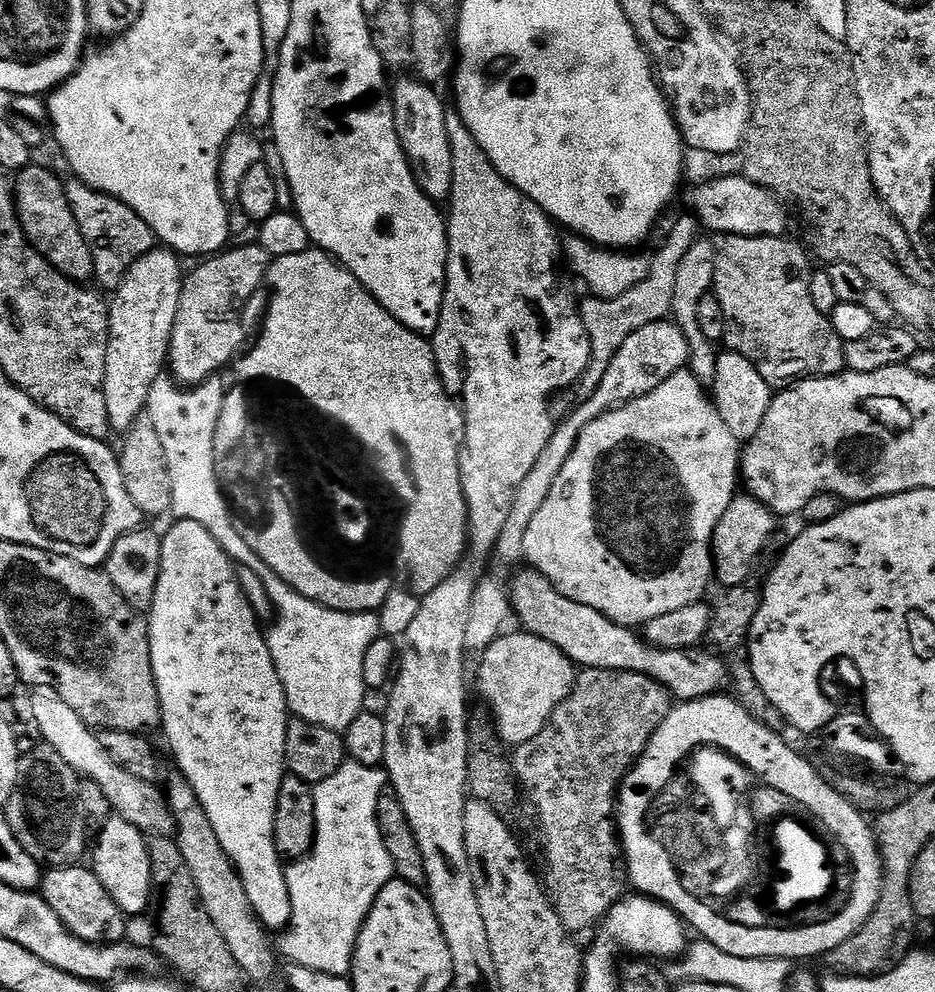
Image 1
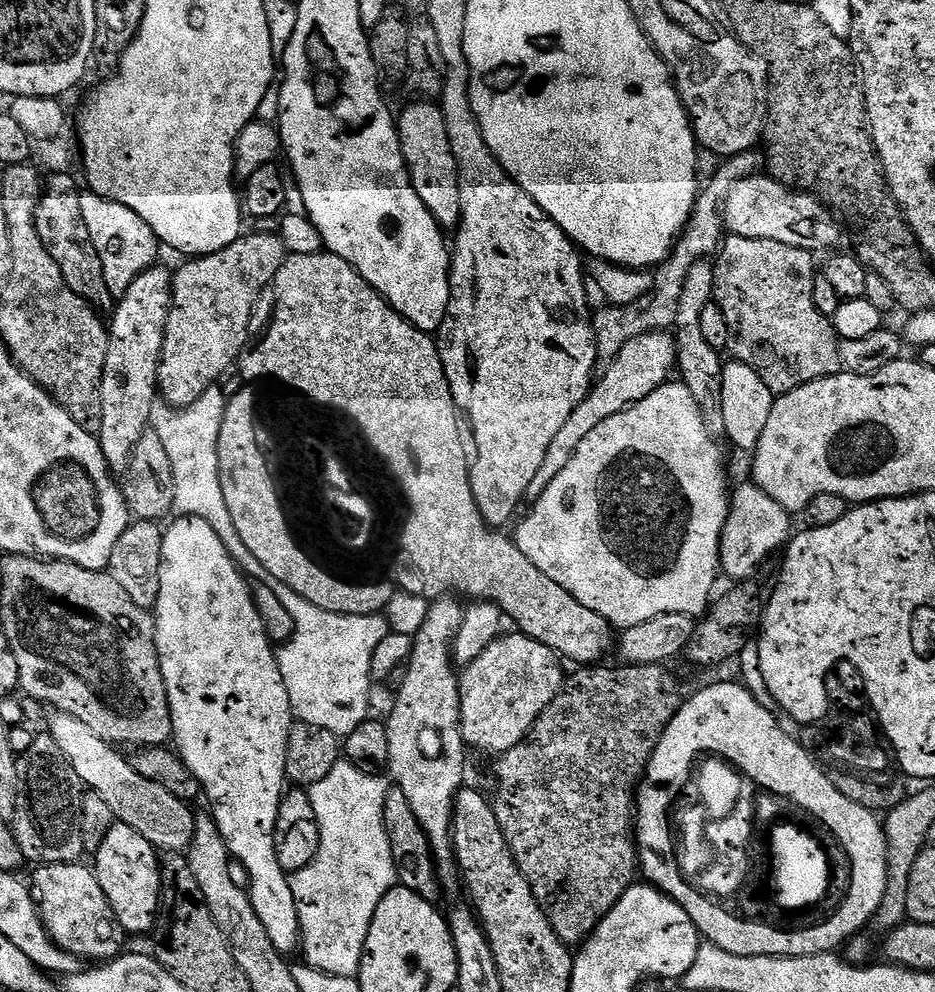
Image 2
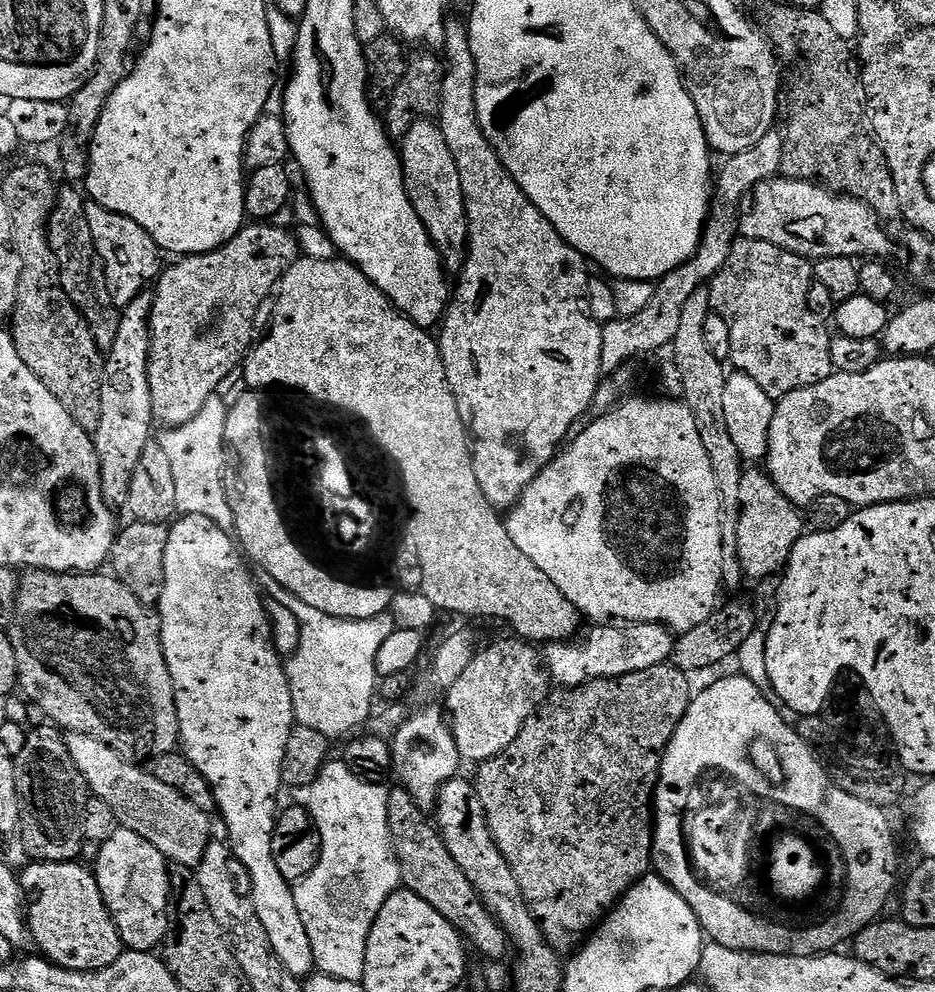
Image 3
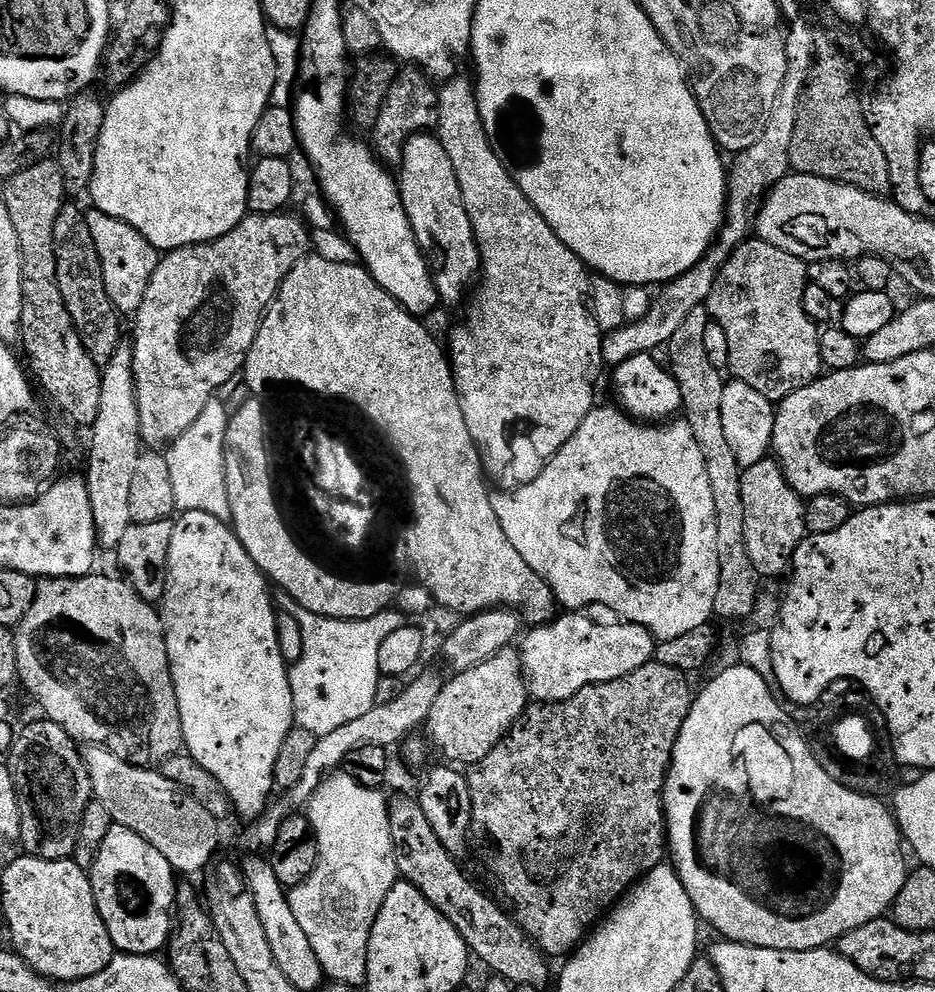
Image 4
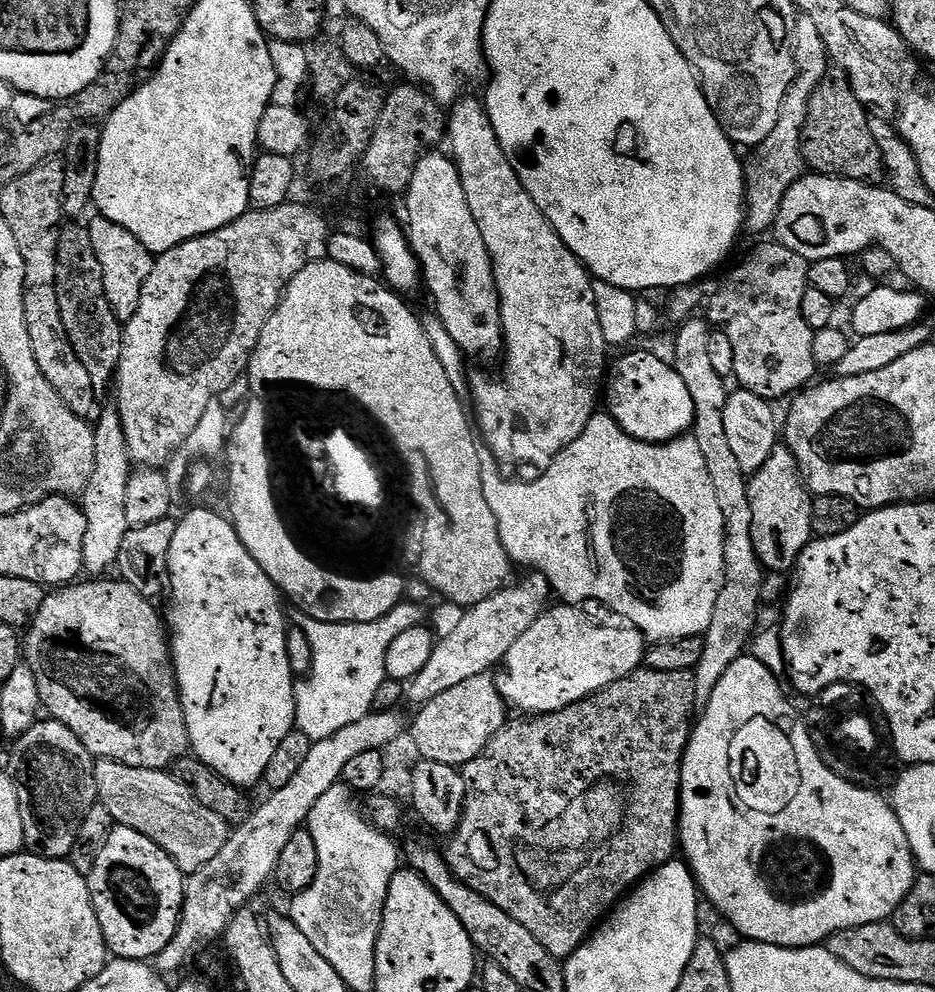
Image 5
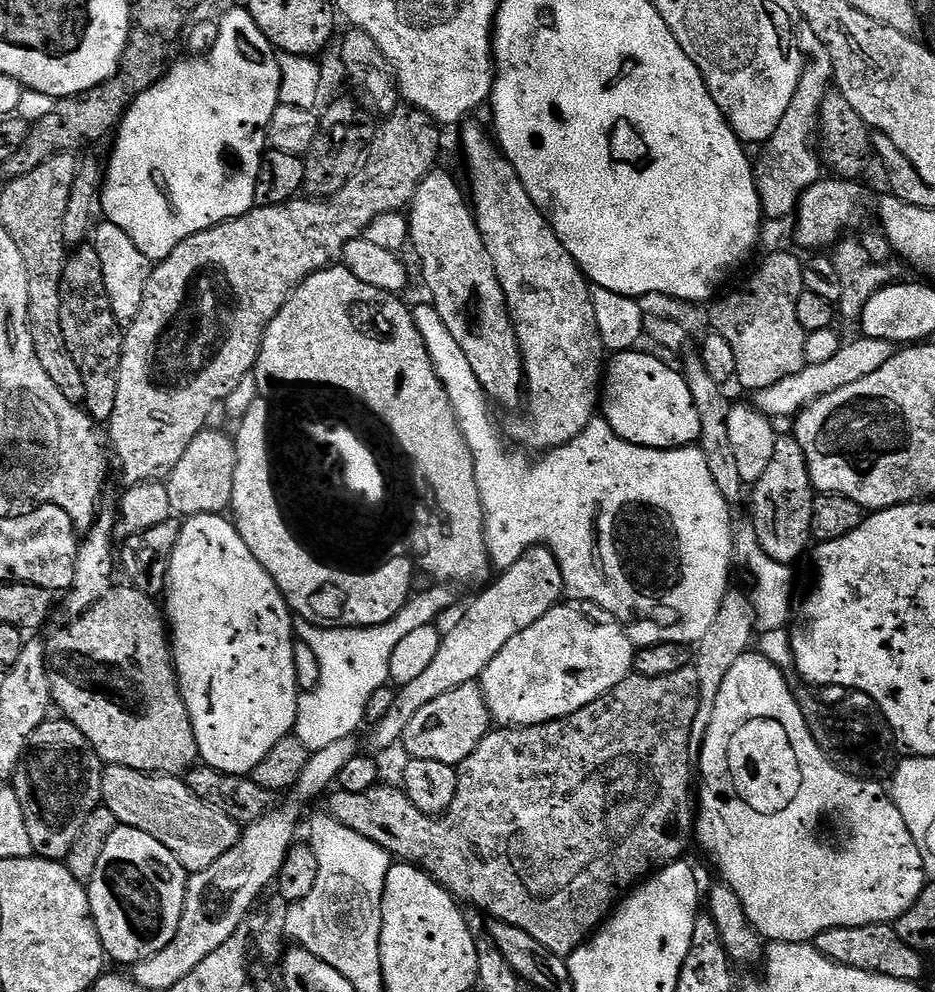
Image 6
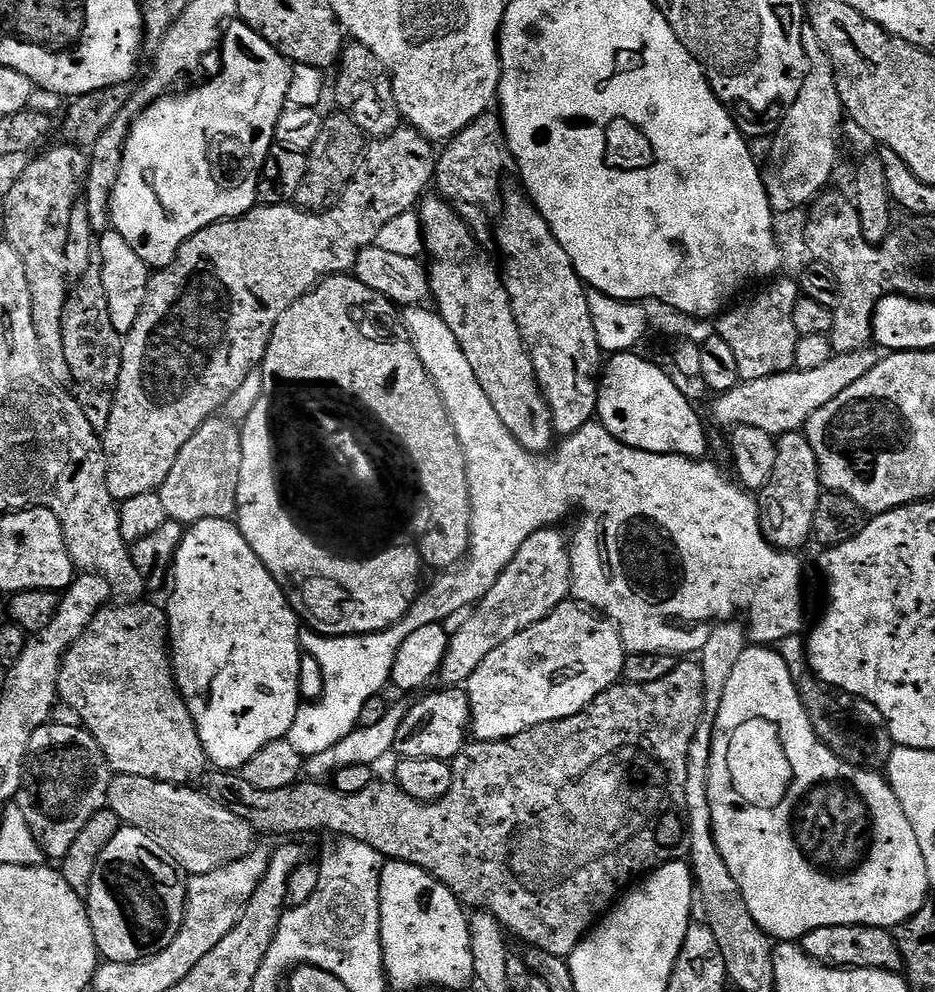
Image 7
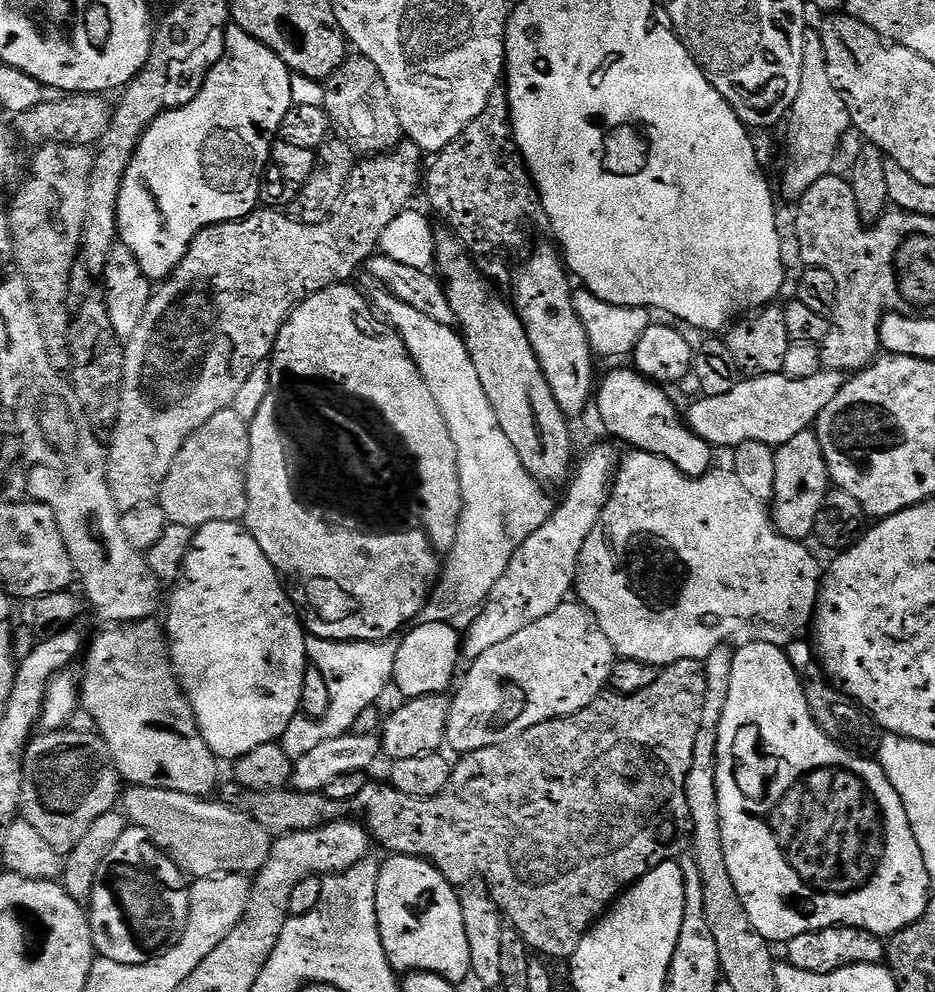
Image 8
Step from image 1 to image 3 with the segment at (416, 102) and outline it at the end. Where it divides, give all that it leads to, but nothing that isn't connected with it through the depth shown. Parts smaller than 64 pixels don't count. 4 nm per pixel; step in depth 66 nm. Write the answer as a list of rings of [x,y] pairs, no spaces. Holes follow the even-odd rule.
[[[432,118],[414,122],[399,141],[398,151],[410,202],[414,210],[418,210],[418,218],[422,218],[422,226],[426,226],[430,234],[441,264],[449,273],[459,273],[468,256],[468,219],[462,178],[458,178],[454,154],[450,154],[450,146],[446,146],[446,138],[442,138],[439,123]]]

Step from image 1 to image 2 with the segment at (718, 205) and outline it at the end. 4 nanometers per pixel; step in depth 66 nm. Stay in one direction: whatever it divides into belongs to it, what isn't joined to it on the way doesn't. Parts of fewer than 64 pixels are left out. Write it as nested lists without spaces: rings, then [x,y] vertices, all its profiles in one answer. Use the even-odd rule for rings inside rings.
[[[757,174],[739,180],[724,199],[725,229],[731,235],[742,238],[762,238],[770,242],[782,242],[786,246],[798,246],[802,250],[819,254],[827,253],[840,240],[840,224],[833,209],[807,192],[797,192],[767,174]]]

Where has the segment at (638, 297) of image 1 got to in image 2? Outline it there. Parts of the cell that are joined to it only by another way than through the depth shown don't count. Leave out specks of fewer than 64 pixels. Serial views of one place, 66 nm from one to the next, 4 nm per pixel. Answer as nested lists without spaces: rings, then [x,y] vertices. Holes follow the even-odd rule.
[[[759,151],[740,152],[737,156],[727,157],[724,164],[712,176],[708,185],[699,189],[696,205],[686,222],[684,231],[680,233],[676,244],[672,247],[672,255],[666,257],[653,273],[652,286],[646,295],[632,303],[624,305],[605,305],[597,309],[592,319],[595,330],[596,372],[604,372],[610,362],[618,356],[619,350],[630,342],[631,338],[642,334],[671,329],[677,320],[678,301],[681,290],[685,288],[686,274],[690,268],[700,261],[707,261],[717,255],[726,236],[724,226],[724,199],[739,180],[757,175],[762,168],[762,156]]]

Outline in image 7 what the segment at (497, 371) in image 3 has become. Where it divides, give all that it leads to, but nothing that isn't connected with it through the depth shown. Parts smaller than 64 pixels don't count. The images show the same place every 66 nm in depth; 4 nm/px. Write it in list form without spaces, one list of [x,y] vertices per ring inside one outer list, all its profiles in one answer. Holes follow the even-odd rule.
[[[523,191],[503,193],[502,211],[494,224],[494,236],[495,232],[496,244],[504,255],[504,264],[502,263],[504,285],[510,294],[518,330],[522,334],[525,346],[528,347],[528,353],[532,356],[540,391],[544,393],[548,403],[552,427],[561,437],[573,436],[582,426],[593,423],[602,371],[598,334],[594,334],[594,318],[590,318],[589,289],[574,270],[570,254],[566,254],[558,238],[554,238],[546,218],[542,218],[542,214]]]

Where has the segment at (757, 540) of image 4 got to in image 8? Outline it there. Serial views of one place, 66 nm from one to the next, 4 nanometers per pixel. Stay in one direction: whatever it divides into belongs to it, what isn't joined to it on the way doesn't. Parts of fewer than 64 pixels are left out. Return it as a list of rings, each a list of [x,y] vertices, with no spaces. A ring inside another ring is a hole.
[[[815,431],[798,434],[776,448],[774,474],[774,494],[770,501],[772,525],[786,538],[807,541],[813,535],[818,512],[830,491],[826,454],[822,452],[822,442],[818,442]]]

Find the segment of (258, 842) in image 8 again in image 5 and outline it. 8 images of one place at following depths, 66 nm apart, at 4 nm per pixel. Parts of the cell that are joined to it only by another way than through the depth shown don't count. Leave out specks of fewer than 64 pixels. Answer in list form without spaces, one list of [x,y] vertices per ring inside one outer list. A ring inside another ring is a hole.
[[[97,759],[96,794],[99,804],[110,810],[113,821],[119,827],[146,834],[150,842],[166,850],[166,854],[185,874],[206,866],[206,862],[210,862],[228,841],[230,825],[218,818],[214,810],[206,810],[187,784],[167,771],[131,768],[113,760]]]

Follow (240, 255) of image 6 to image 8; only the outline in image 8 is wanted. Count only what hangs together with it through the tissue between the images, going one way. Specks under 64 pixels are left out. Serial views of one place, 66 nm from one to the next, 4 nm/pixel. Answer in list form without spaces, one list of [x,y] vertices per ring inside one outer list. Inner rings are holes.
[[[405,139],[396,145],[387,154],[372,154],[361,159],[355,165],[349,184],[346,186],[345,194],[341,198],[336,209],[328,220],[318,225],[306,225],[298,220],[293,220],[289,215],[280,210],[257,210],[245,216],[243,220],[231,220],[225,224],[215,224],[209,228],[203,228],[192,240],[192,244],[186,250],[182,262],[171,272],[165,280],[155,285],[150,302],[146,306],[146,314],[142,314],[142,322],[138,322],[138,330],[126,342],[124,349],[124,381],[122,382],[122,394],[118,406],[118,418],[116,425],[112,427],[110,439],[107,441],[106,451],[108,454],[108,485],[110,494],[114,498],[116,507],[127,510],[134,506],[151,504],[160,495],[162,482],[166,482],[166,474],[170,474],[170,466],[174,466],[174,458],[178,458],[178,450],[199,428],[206,426],[214,414],[232,407],[234,397],[238,390],[245,384],[246,378],[254,370],[254,366],[265,363],[272,355],[272,348],[276,345],[278,334],[282,326],[288,320],[288,315],[301,304],[307,296],[313,296],[318,290],[326,290],[335,284],[351,281],[356,271],[363,269],[372,256],[377,254],[382,233],[398,214],[409,211],[412,199],[416,191],[422,188],[422,164],[420,168],[422,153],[413,140]]]

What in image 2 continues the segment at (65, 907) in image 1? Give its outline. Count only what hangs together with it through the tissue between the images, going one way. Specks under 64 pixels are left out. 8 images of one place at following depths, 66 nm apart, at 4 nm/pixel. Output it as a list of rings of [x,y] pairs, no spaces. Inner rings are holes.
[[[77,862],[37,867],[32,880],[30,879],[30,887],[46,930],[51,934],[56,947],[69,952],[71,956],[80,957],[84,962],[114,960],[125,951],[126,933],[118,922],[95,871],[91,867],[83,868],[82,865],[83,863]]]

